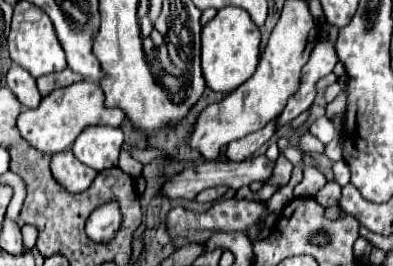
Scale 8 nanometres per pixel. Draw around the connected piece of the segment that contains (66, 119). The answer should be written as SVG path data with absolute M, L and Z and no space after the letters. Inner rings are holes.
M80 81L72 87L60 89L48 97L42 99L38 109L26 109L18 117L18 129L20 135L38 151L42 153L60 153L74 145L76 137L92 125L112 125L118 127L124 119L124 113L120 109L106 109L104 107L104 93L100 87L92 81Z

